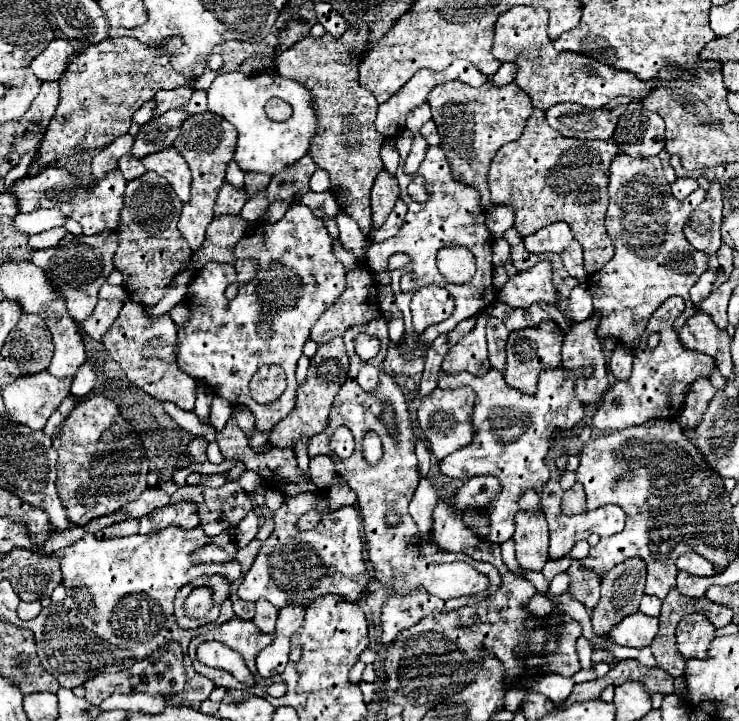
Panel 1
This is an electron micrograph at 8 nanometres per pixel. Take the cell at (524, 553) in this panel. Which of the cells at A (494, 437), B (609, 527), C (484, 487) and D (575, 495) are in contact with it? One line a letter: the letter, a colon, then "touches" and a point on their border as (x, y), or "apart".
A: touches (514, 524)
B: touches (548, 532)
C: apart
D: apart

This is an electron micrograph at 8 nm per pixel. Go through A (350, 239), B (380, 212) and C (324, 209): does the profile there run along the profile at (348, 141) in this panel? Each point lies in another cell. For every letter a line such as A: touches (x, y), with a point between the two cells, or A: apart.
A: touches (355, 222)
B: touches (370, 197)
C: touches (335, 199)

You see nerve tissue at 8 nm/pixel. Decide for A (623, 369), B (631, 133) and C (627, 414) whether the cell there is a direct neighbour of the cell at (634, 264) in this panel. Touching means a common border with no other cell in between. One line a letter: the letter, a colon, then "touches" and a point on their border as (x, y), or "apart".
A: touches (626, 345)
B: touches (636, 156)
C: touches (655, 310)

